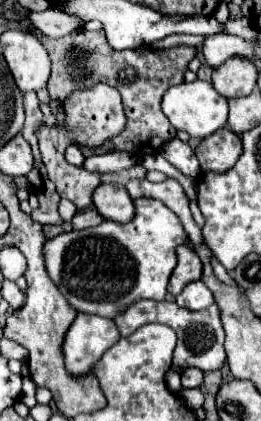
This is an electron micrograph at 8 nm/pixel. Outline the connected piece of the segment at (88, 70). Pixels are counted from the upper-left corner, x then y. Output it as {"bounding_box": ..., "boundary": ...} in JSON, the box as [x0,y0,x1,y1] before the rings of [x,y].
{"bounding_box":[33,28,195,158],"boundary":[[[33,28],[33,34],[41,40],[45,50],[49,52],[49,58],[53,64],[51,78],[47,82],[51,98],[57,98],[63,102],[71,90],[85,88],[85,86],[91,86],[97,82],[115,86],[123,96],[123,106],[125,106],[125,116],[127,116],[125,130],[119,136],[107,140],[99,148],[83,146],[81,152],[85,156],[105,154],[111,150],[125,150],[137,158],[143,158],[147,154],[159,152],[159,148],[167,140],[177,136],[177,130],[171,128],[171,122],[159,110],[159,100],[163,98],[163,92],[167,92],[167,88],[183,82],[187,64],[195,58],[195,48],[189,48],[189,46],[177,46],[177,48],[169,48],[169,50],[135,48],[135,50],[117,52],[107,44],[103,32],[89,32],[85,28],[73,30],[71,34],[59,38],[59,40],[45,38],[37,28]]]}

